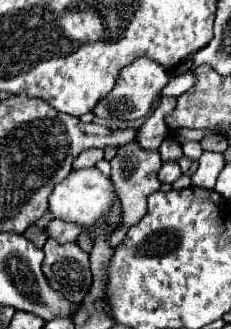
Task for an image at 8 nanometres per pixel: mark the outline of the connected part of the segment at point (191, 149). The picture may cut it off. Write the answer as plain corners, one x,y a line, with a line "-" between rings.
192,140
182,142
182,150
184,150
184,156
188,156
192,160
198,160
202,156
202,152
204,152
202,146
200,146
200,142
192,142

